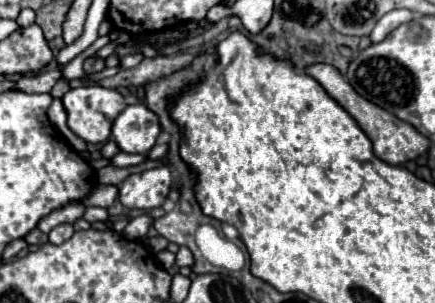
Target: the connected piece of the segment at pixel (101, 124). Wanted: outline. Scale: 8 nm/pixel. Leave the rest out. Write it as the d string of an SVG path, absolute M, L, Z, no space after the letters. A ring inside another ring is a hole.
M101 86L71 88L61 100L67 110L67 126L89 144L107 142L113 120L125 108L117 90Z

